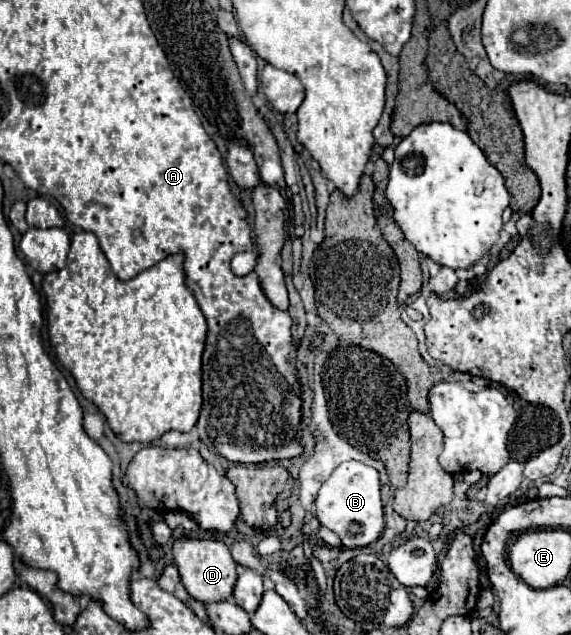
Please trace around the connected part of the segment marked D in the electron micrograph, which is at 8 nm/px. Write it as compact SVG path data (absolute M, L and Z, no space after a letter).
M176 537L172 553L182 577L182 585L194 599L210 603L210 601L224 601L232 595L232 587L236 581L236 563L230 555L230 549L222 541Z

